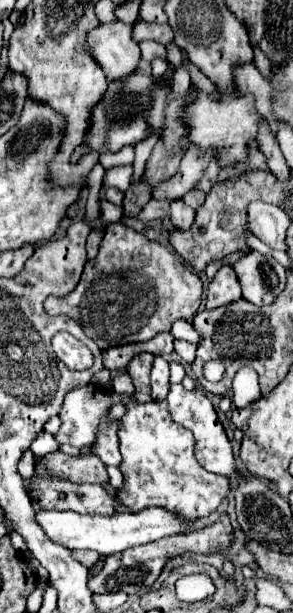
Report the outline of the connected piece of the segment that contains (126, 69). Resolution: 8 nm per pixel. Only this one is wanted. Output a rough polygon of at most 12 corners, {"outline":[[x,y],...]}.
{"outline":[[102,24],[88,46],[108,80],[138,70],[132,24]]}

